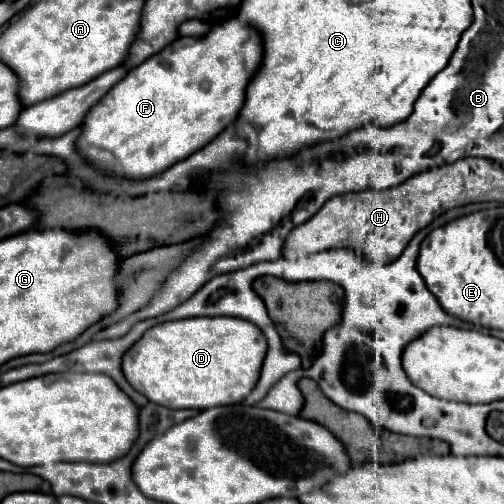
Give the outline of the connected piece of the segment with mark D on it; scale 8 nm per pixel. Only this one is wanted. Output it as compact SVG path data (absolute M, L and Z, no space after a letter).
M184 318L178 322L164 322L144 332L122 358L122 372L130 386L144 394L150 402L166 408L192 408L206 410L212 406L238 404L254 388L262 356L266 354L266 338L260 328L242 318Z

